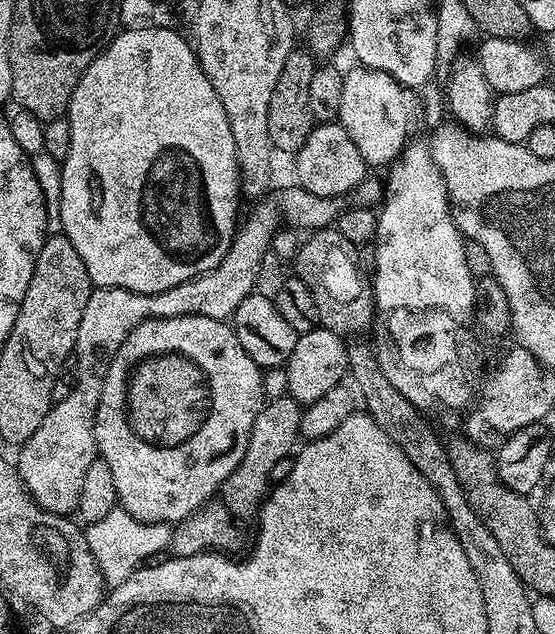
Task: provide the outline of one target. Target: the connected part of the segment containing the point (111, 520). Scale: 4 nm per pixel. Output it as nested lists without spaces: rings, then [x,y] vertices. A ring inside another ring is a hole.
[[[123,508],[106,512],[102,520],[87,527],[88,547],[109,587],[121,586],[135,570],[155,559],[159,550],[167,551],[173,527],[167,522],[143,522]],[[153,557],[153,558],[152,558]]]

